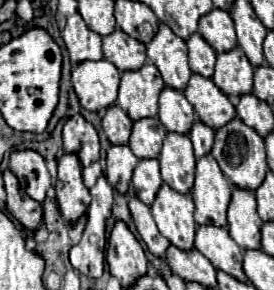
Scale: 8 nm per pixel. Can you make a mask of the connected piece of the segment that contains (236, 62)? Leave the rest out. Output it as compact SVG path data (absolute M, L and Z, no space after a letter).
M239 46L227 52L217 54L217 64L213 72L213 82L225 92L225 94L245 94L253 88L253 72L255 68L243 54Z

